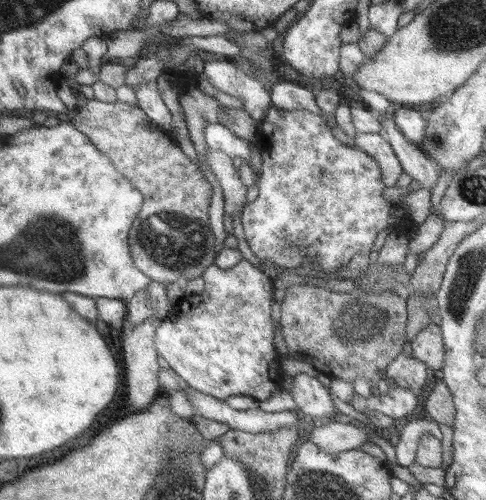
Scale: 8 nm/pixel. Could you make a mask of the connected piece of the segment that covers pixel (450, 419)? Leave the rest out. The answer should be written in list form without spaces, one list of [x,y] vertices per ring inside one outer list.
[[[437,380],[433,390],[427,395],[425,401],[425,409],[422,414],[426,417],[435,420],[437,423],[443,423],[454,427],[456,409],[450,389],[445,385],[445,382]]]

